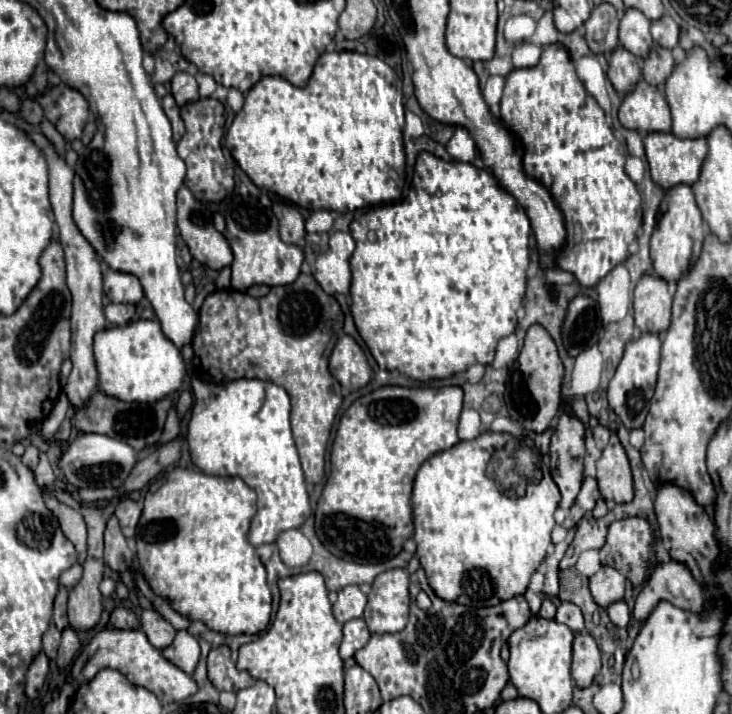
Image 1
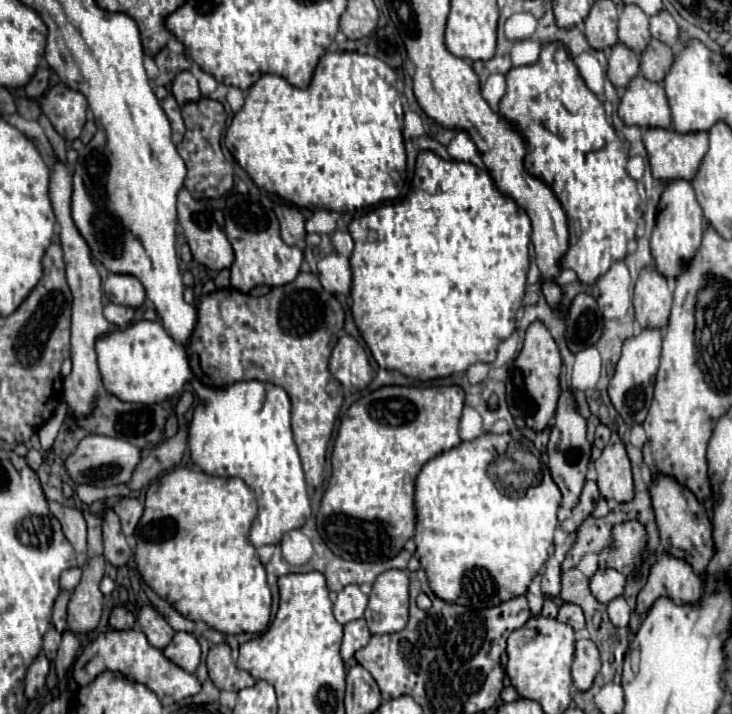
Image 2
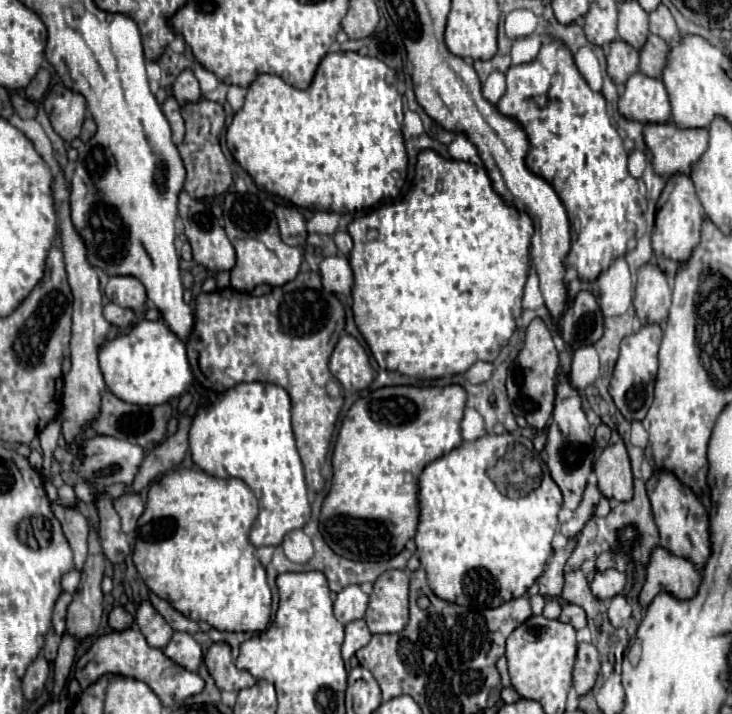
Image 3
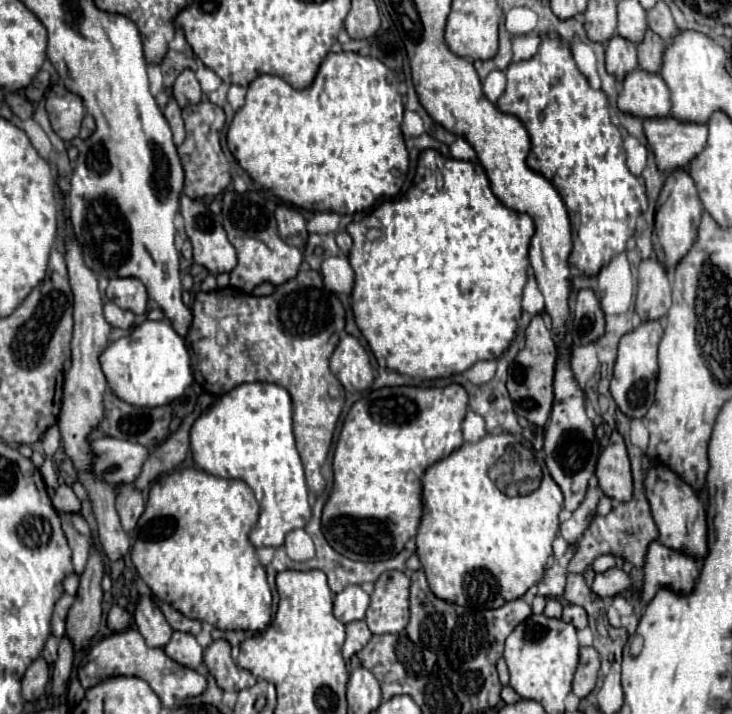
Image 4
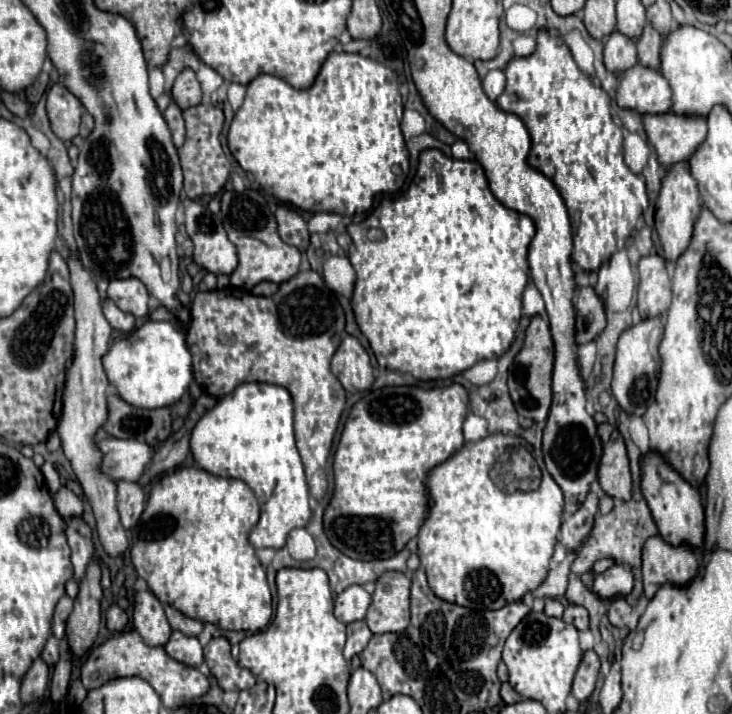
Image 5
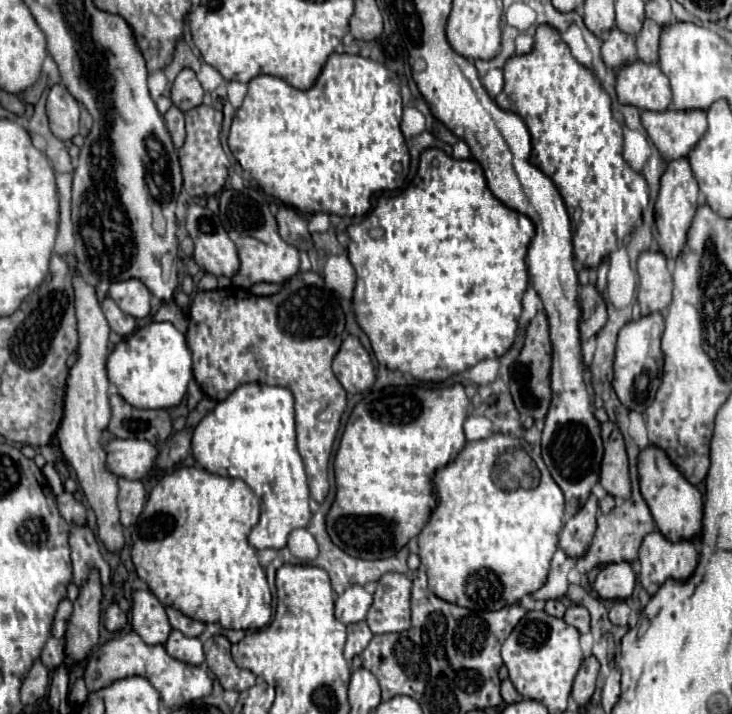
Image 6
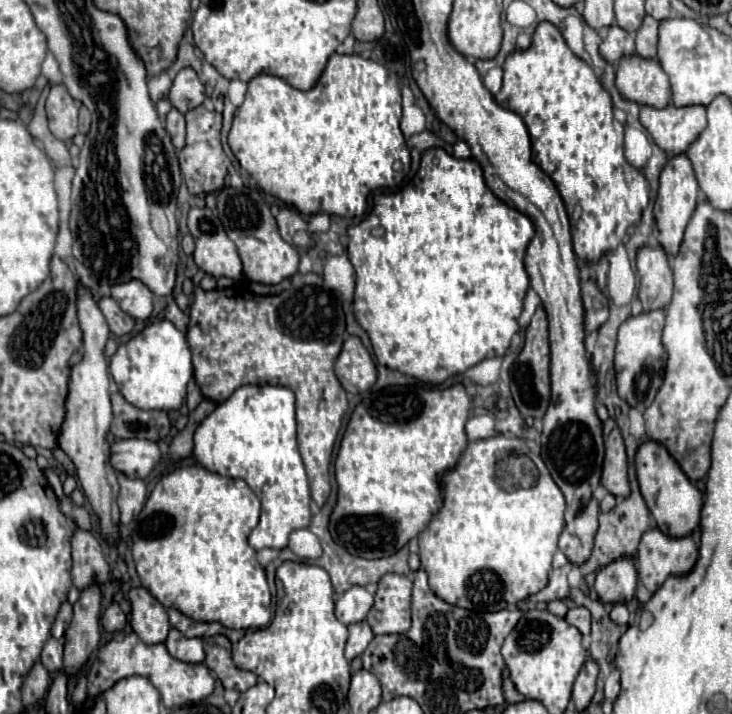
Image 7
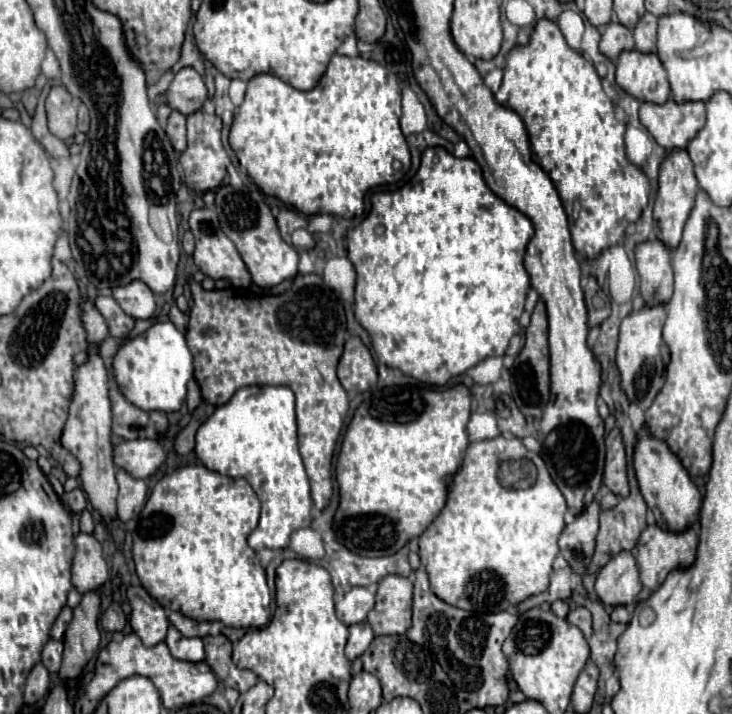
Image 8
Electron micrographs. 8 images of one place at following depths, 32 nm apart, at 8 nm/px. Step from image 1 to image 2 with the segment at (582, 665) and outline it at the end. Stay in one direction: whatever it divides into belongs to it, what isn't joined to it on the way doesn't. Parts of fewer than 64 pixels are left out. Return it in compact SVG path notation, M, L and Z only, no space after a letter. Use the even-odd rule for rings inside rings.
M576 640L576 652L574 652L574 664L572 664L572 678L576 690L588 690L600 672L600 652L598 646L588 640Z

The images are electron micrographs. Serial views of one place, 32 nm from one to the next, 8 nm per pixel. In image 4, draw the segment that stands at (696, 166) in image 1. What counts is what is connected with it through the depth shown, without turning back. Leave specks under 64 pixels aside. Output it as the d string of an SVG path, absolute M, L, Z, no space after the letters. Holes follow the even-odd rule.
M674 118L644 120L644 134L660 172L688 170L690 162L704 150L706 124L682 124Z

